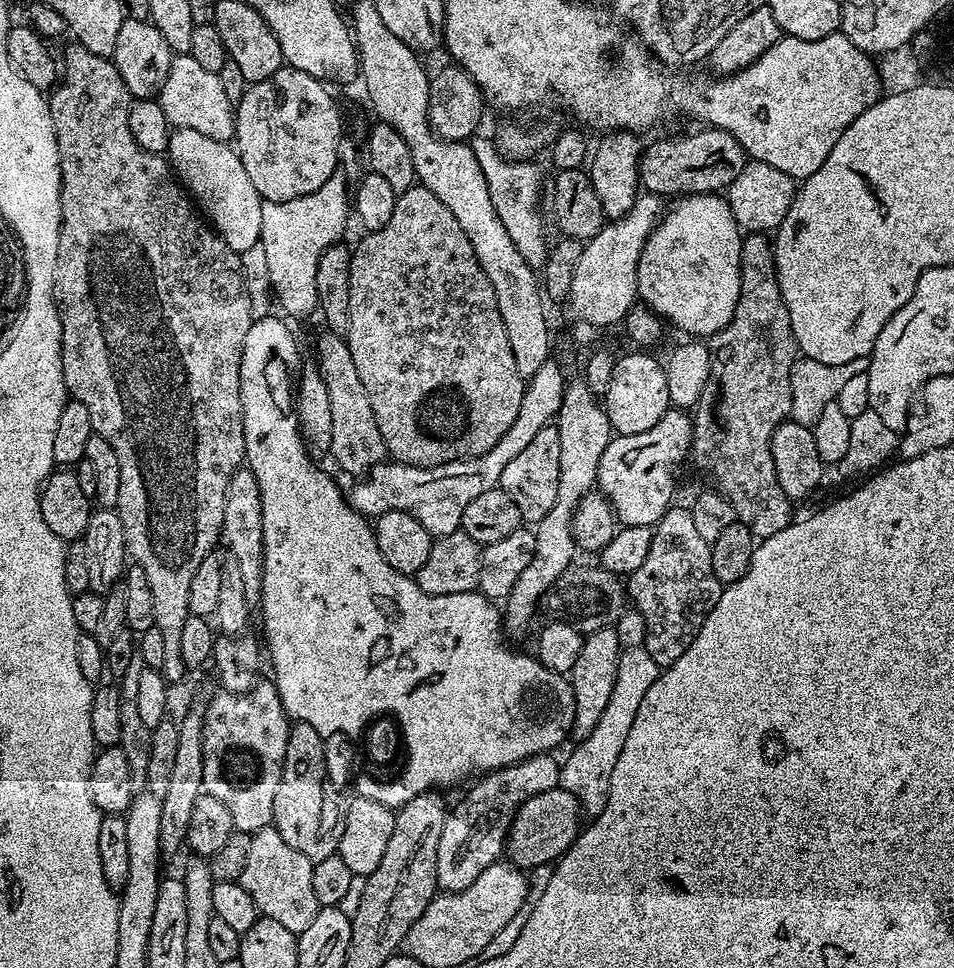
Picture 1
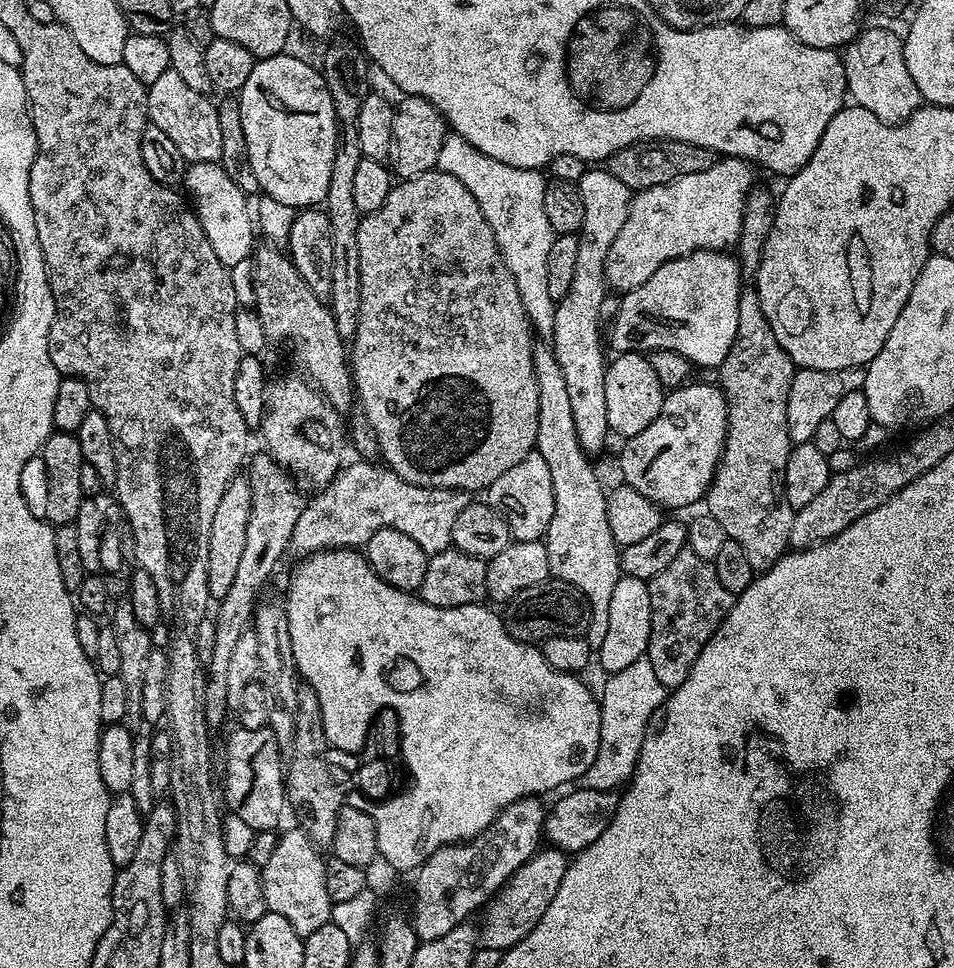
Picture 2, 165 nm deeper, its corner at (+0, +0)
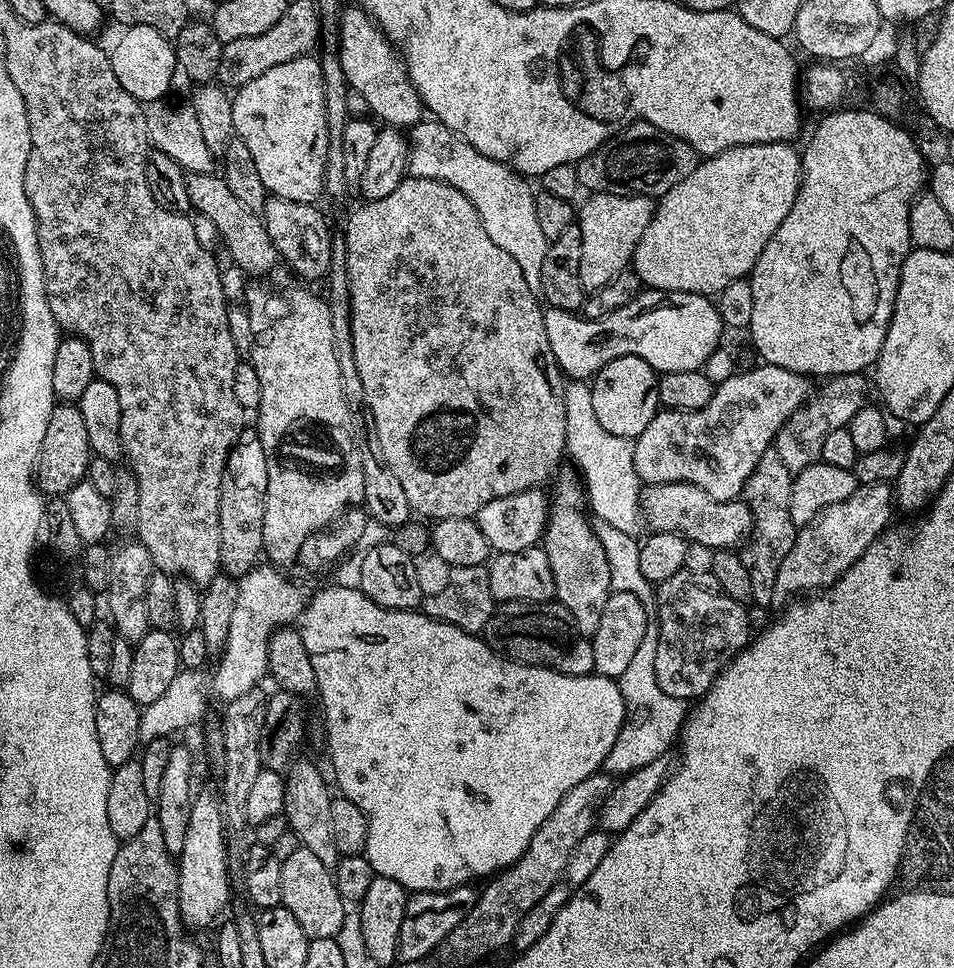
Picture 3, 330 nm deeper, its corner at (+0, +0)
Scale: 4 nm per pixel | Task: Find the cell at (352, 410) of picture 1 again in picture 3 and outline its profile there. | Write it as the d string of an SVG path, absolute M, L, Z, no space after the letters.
M215 171L187 173L186 194L190 198L192 208L200 211L214 227L220 231L228 256L244 272L252 276L260 276L278 264L276 247L266 230L263 219L242 206L234 198L233 191L224 181L223 175Z

